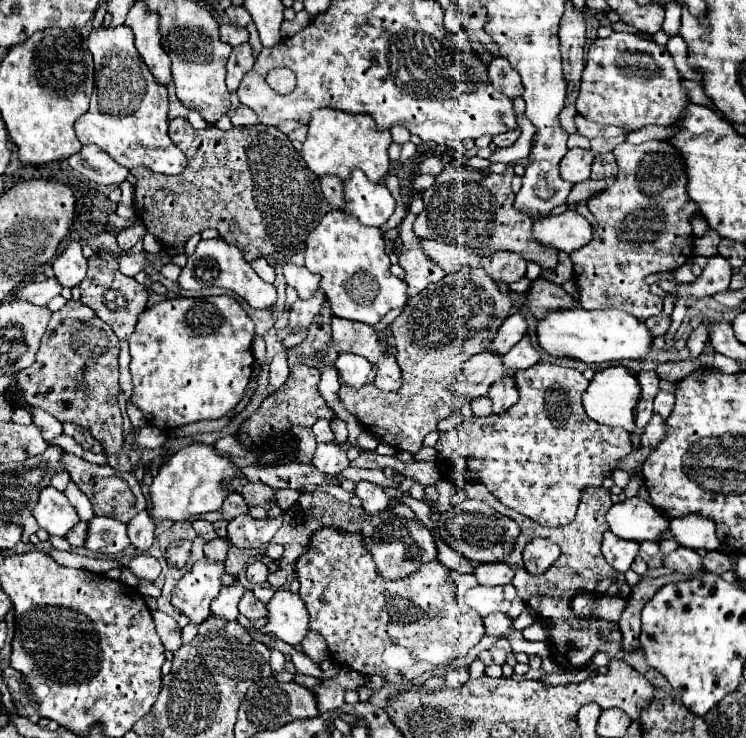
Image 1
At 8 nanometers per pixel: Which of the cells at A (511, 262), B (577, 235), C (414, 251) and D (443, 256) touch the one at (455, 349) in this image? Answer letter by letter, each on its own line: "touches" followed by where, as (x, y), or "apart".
A: touches (492, 278)
B: apart
C: touches (430, 284)
D: touches (456, 271)

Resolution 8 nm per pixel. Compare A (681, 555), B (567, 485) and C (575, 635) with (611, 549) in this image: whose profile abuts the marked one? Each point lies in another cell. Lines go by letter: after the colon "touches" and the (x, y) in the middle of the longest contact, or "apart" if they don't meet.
A: apart
B: apart
C: touches (604, 557)

